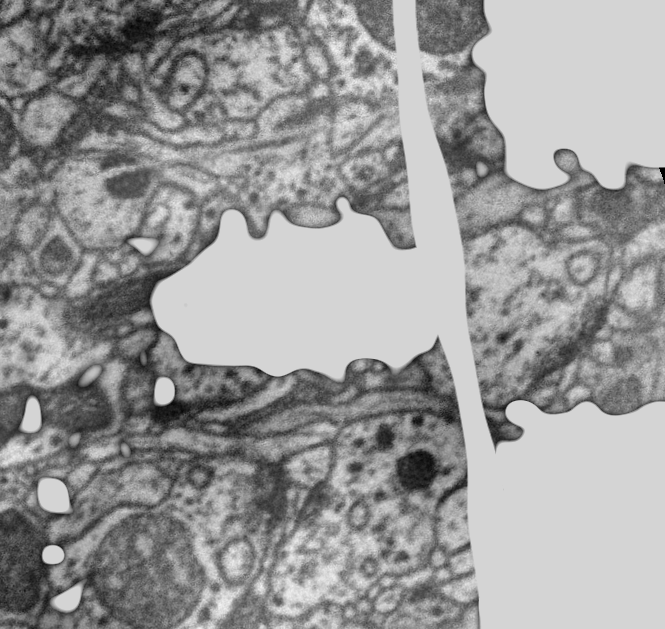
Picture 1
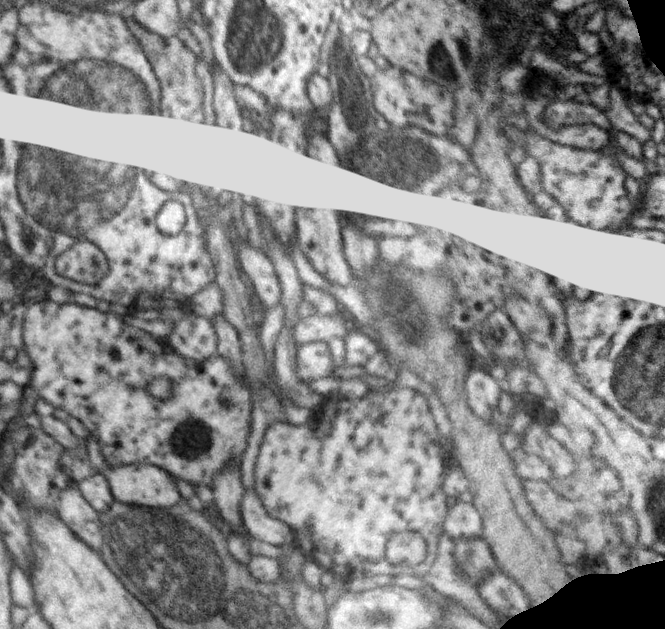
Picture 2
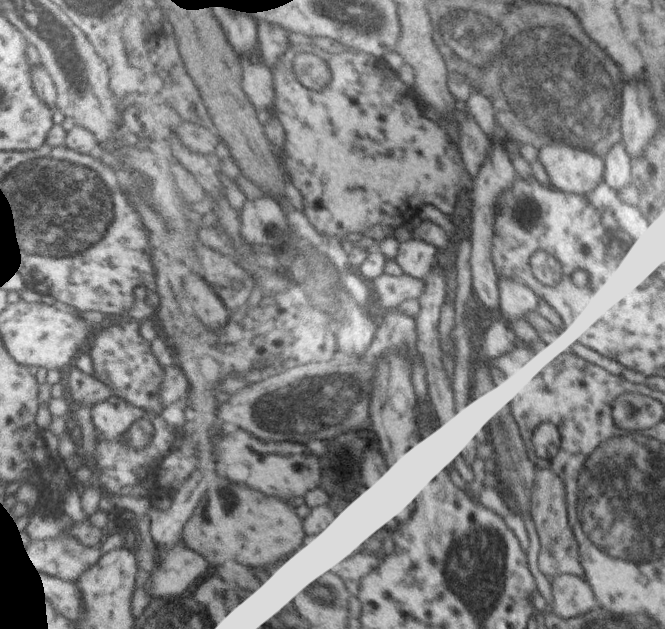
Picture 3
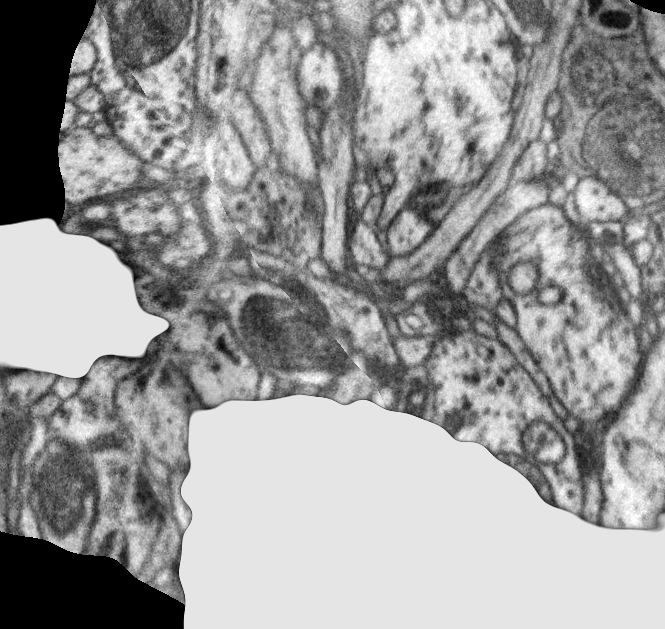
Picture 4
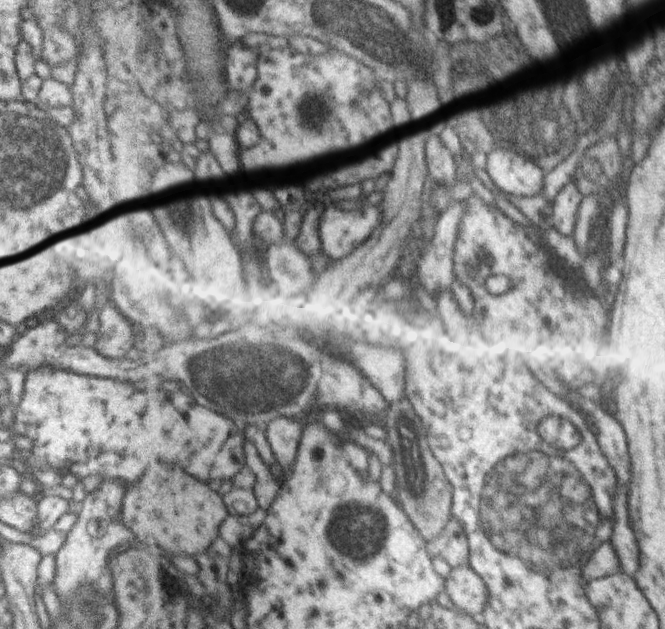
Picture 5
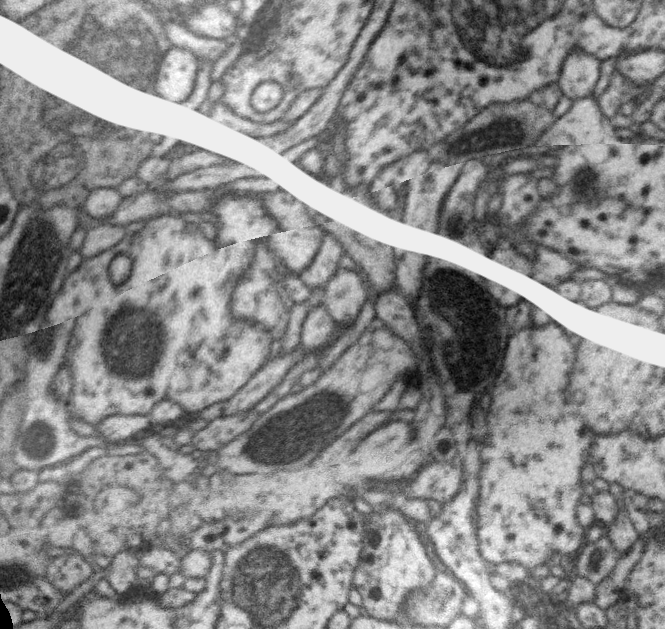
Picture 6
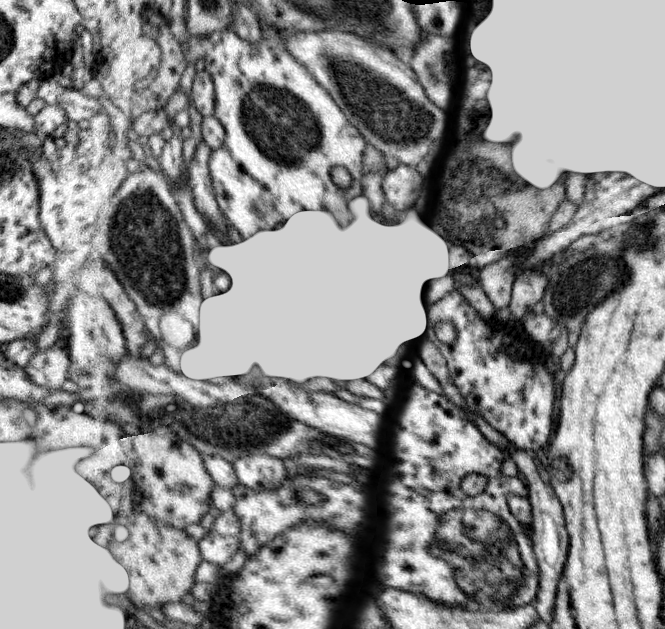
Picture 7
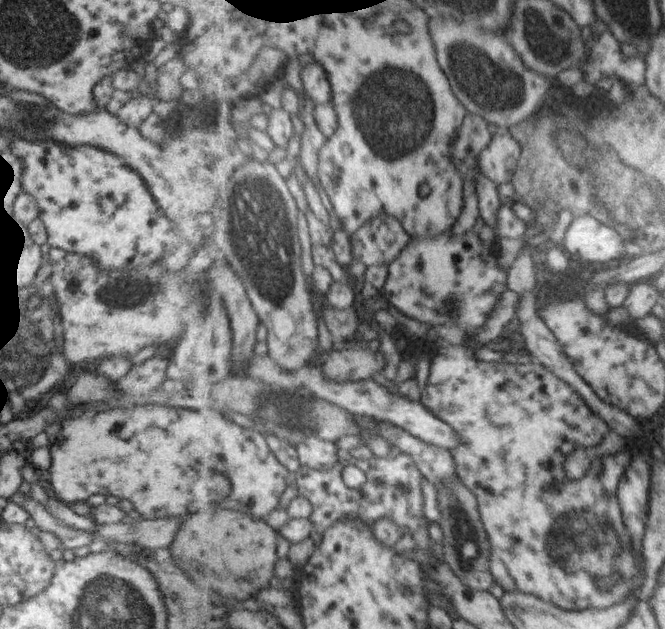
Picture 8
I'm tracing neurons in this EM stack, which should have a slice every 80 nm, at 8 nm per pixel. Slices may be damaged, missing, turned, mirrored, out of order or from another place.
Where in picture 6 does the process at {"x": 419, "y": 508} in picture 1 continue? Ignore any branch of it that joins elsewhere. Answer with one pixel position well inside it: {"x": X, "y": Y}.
{"x": 321, "y": 9}

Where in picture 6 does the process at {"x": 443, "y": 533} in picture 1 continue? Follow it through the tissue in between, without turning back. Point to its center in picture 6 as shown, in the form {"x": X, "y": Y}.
{"x": 176, "y": 78}

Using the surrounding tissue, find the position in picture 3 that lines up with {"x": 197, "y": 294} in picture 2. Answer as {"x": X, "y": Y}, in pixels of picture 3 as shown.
{"x": 521, "y": 352}

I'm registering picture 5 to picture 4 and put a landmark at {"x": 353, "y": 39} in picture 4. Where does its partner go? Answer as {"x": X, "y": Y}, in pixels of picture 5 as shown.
{"x": 235, "y": 161}

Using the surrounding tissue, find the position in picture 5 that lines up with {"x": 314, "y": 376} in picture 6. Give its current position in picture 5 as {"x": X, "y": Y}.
{"x": 219, "y": 217}

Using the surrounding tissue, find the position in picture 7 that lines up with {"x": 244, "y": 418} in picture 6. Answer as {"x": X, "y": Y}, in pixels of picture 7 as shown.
{"x": 188, "y": 204}

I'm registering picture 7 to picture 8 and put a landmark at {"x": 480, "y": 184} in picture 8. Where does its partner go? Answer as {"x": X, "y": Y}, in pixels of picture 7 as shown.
{"x": 375, "y": 210}

